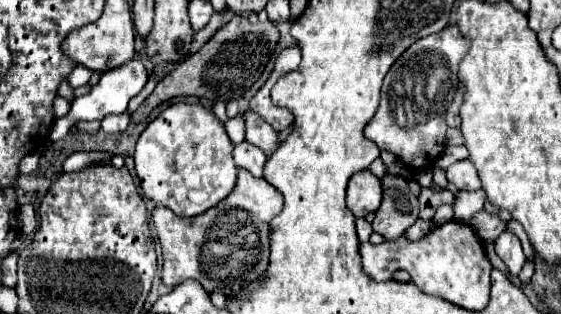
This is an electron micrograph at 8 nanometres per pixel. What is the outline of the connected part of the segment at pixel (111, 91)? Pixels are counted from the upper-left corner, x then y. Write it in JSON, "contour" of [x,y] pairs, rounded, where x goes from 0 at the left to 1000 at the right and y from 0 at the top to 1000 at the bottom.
{"contour":[[[230,191],[194,229],[187,229],[176,261],[162,280],[159,299],[137,312],[130,331],[127,331],[127,357],[116,373],[102,376],[94,389],[93,411],[89,414],[87,436],[93,449],[105,446],[118,433],[125,417],[125,408],[132,401],[134,382],[152,382],[152,389],[162,389],[162,382],[184,382],[187,369],[194,363],[219,363],[226,350],[226,331],[237,306],[244,306],[255,274],[262,268],[262,223],[255,210],[251,191]]]}

